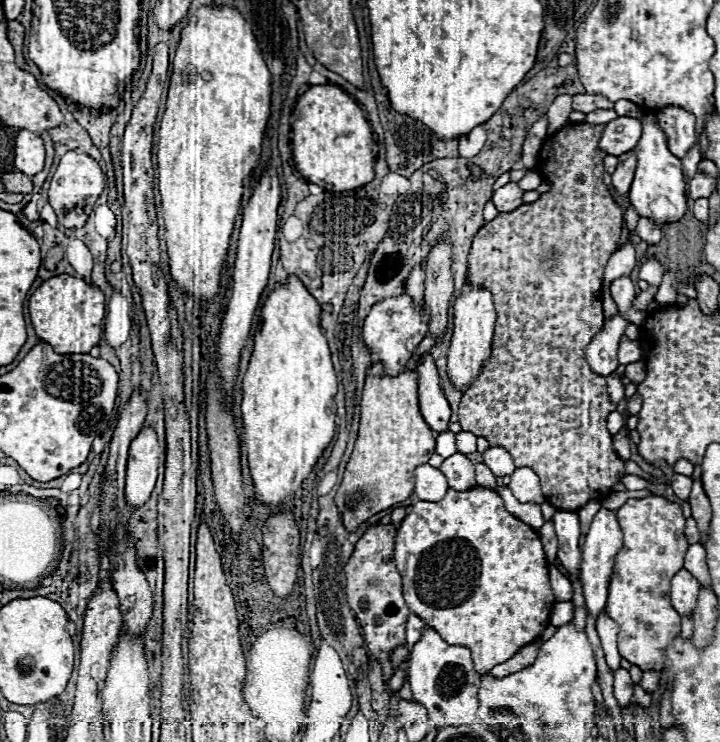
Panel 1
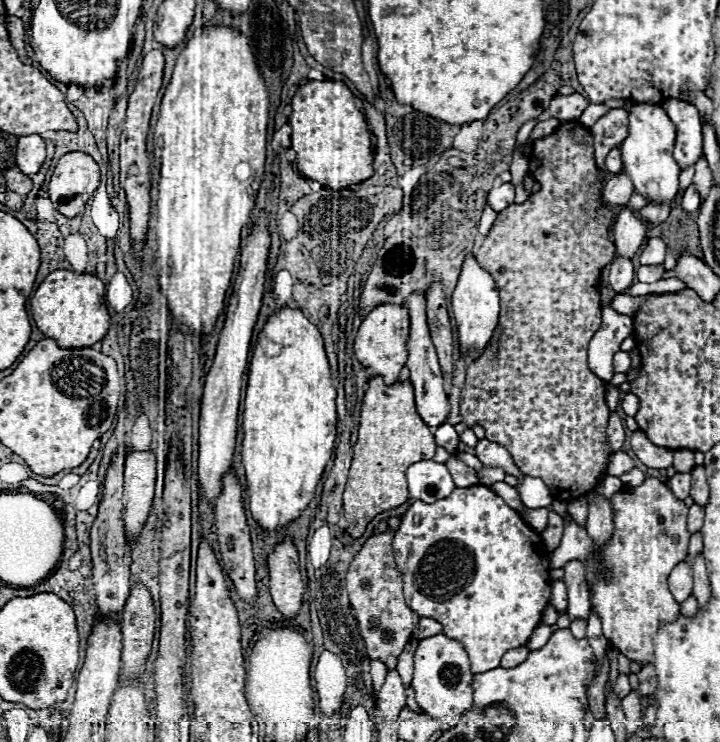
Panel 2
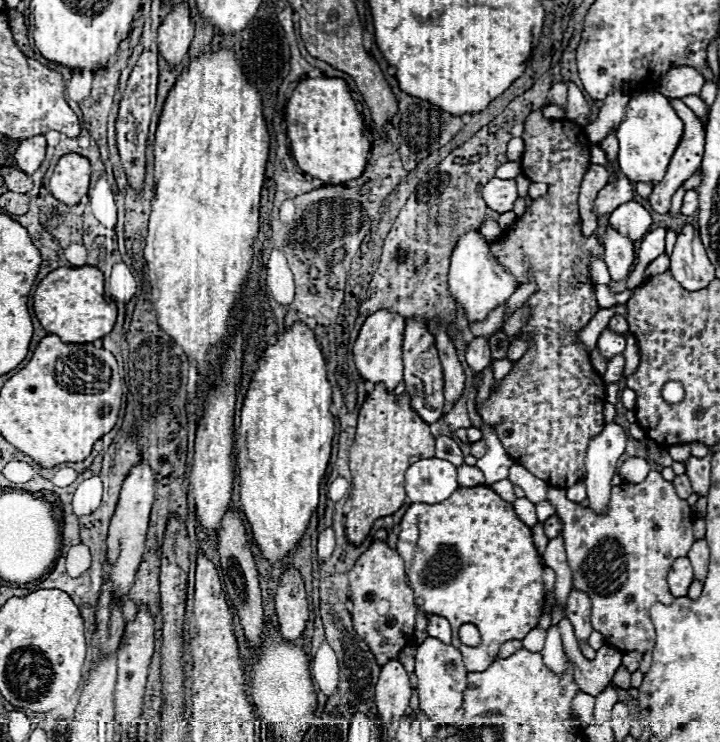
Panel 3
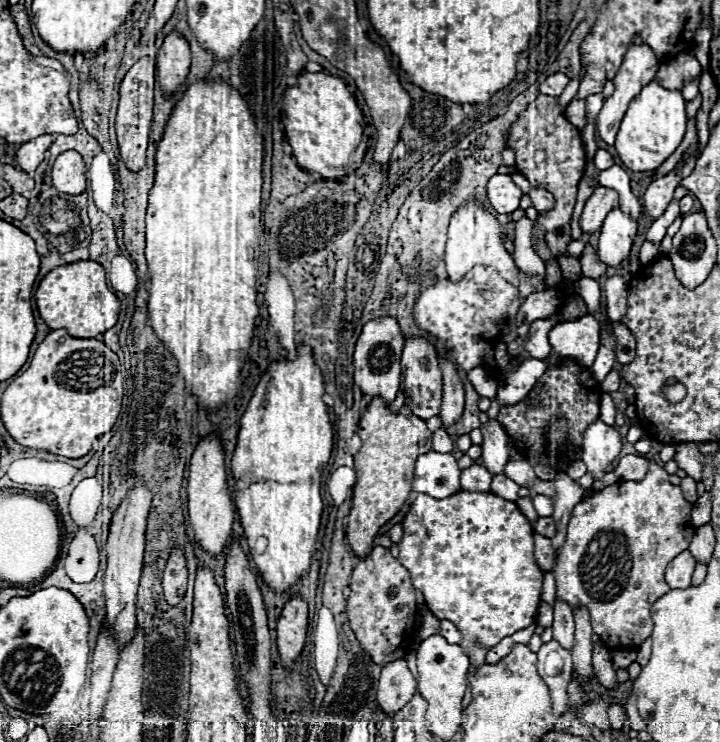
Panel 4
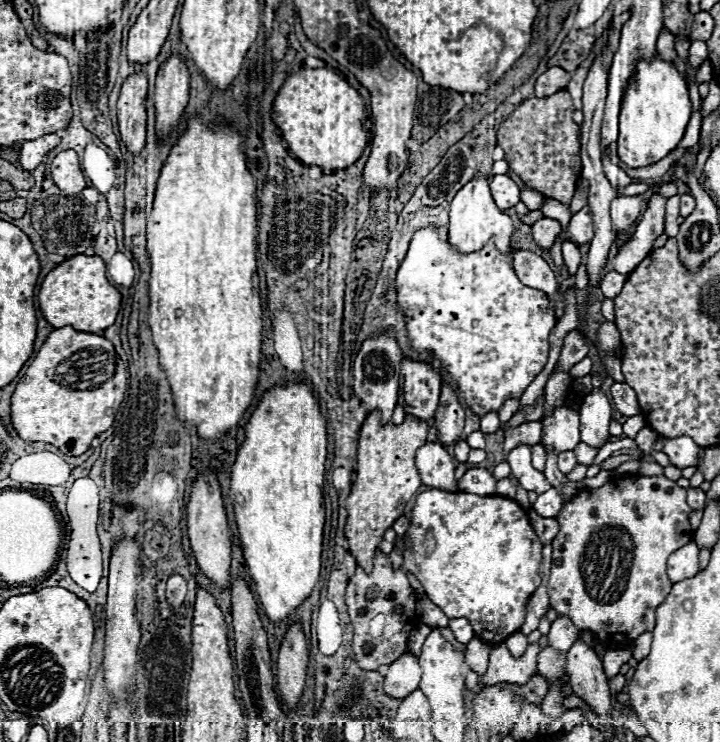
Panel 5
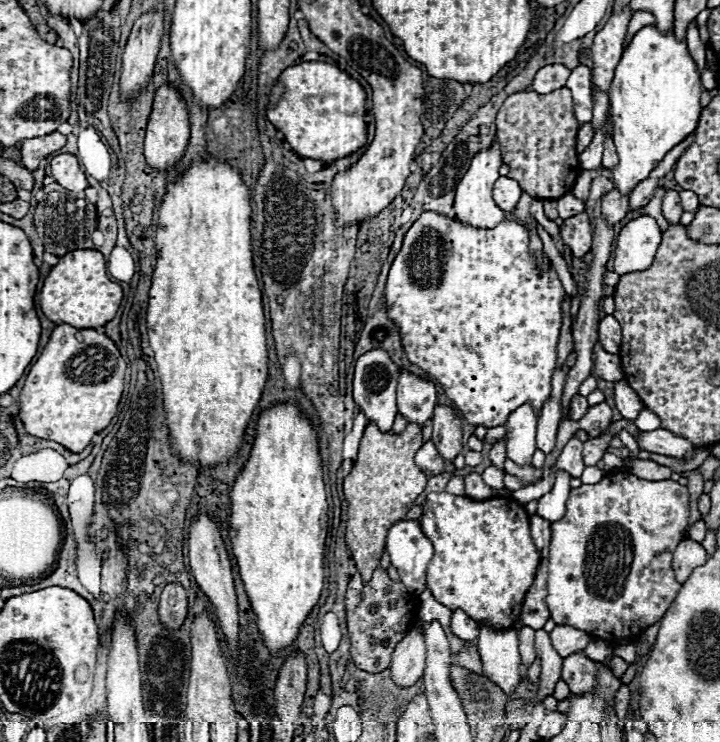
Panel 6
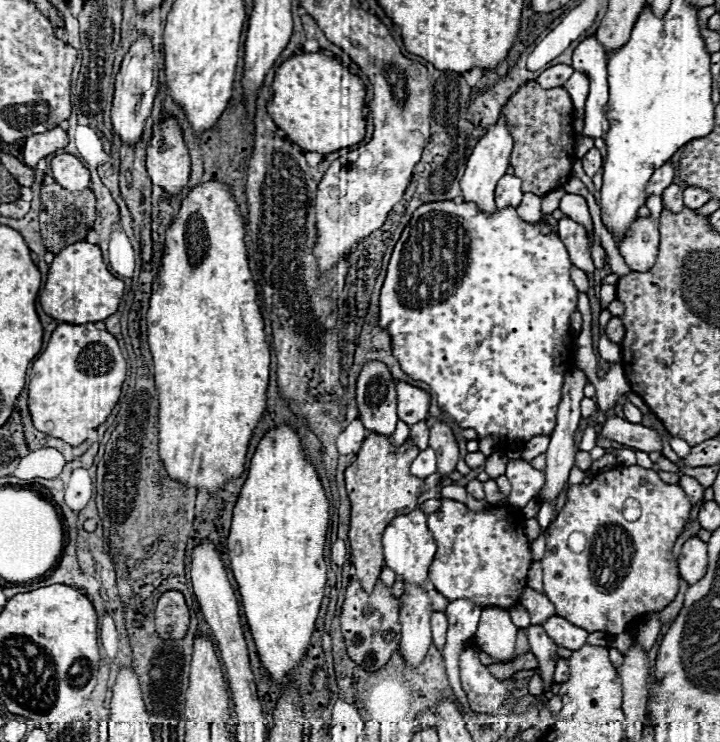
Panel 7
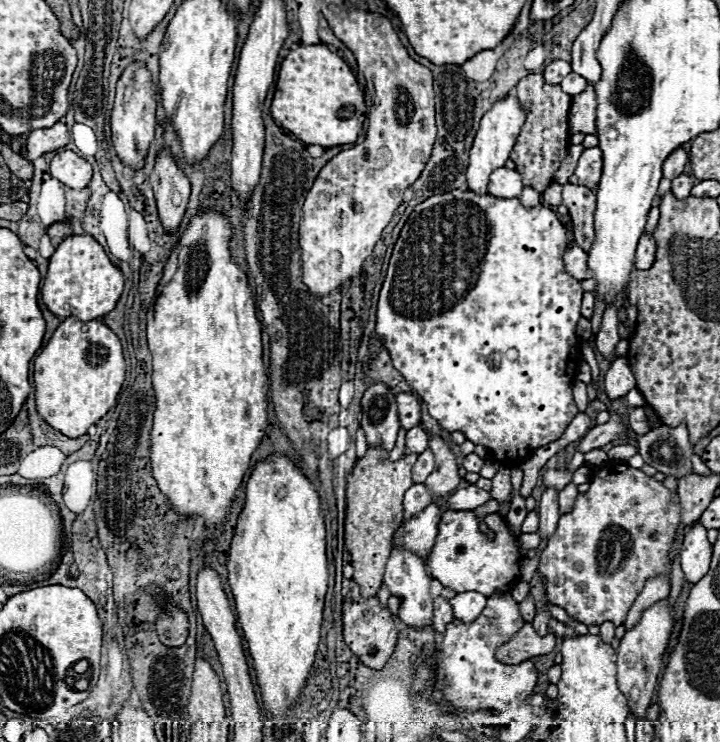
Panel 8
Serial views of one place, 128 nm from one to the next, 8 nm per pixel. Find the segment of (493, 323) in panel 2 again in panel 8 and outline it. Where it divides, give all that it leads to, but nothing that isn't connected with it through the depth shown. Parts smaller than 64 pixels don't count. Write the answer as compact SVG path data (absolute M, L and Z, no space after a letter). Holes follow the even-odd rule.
M508 94L504 100L498 100L482 118L480 128L476 132L474 144L470 148L470 164L466 170L468 190L476 194L488 194L488 176L498 168L504 166L520 132L520 126L524 124L524 110L520 108L520 102L514 94Z

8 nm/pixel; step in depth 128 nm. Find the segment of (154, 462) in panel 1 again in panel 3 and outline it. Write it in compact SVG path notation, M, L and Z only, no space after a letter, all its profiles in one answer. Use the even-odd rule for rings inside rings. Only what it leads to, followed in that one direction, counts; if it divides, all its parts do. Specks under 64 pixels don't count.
M140 462L138 466L130 468L130 472L122 484L120 500L118 500L116 512L110 522L110 530L108 530L108 562L110 562L110 578L114 584L116 598L124 600L132 588L134 574L140 566L142 552L144 552L152 502L154 502L154 472L146 462Z

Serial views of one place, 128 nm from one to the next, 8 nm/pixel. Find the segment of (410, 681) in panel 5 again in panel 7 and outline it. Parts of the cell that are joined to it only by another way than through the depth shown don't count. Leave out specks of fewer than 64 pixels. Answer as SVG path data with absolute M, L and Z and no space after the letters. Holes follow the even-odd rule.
M404 582L404 594L400 596L400 602L402 642L398 652L408 666L420 666L432 644L430 598L422 586L410 586Z

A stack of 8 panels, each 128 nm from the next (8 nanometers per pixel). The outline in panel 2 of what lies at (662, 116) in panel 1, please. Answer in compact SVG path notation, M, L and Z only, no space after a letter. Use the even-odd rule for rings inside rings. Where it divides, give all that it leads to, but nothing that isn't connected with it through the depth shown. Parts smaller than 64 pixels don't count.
M668 98L662 102L662 108L666 110L668 118L676 126L676 146L674 146L674 158L680 164L680 168L686 168L694 164L702 154L702 124L696 106L686 104L682 100Z

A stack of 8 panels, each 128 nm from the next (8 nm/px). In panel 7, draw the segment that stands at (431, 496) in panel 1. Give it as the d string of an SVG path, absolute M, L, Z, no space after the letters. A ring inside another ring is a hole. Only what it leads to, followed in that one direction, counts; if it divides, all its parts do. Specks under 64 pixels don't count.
M432 448L420 450L418 458L410 466L410 472L418 478L428 478L430 474L434 474L436 472L436 454L434 454L434 450Z

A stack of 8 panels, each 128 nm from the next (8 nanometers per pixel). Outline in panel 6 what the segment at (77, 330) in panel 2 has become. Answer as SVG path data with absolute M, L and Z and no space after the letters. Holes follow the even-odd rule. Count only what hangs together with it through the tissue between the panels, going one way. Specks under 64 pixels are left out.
M74 250L64 254L44 280L40 290L40 308L52 322L70 322L70 326L106 326L122 302L120 284L110 282L106 260L98 250Z

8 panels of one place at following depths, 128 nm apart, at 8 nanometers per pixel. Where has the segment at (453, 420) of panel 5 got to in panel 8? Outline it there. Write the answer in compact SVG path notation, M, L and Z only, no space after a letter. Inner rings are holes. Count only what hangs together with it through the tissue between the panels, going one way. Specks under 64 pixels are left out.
M440 436L430 438L430 450L436 456L436 468L434 472L426 478L428 488L434 492L434 498L438 496L448 496L450 492L456 490L460 476L458 476L458 464L456 456L450 450L448 442L444 442Z

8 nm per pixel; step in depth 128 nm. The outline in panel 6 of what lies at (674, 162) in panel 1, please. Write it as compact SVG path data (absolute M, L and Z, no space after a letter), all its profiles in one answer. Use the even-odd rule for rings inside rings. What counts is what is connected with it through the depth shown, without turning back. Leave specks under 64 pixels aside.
M644 26L624 50L612 86L608 90L610 96L610 114L614 120L614 144L618 150L618 166L612 170L616 180L616 188L622 194L630 194L638 182L648 178L648 174L656 168L656 164L688 134L694 132L702 106L700 106L700 76L696 72L696 64L686 48L686 42L678 42L674 34L660 34L654 26Z

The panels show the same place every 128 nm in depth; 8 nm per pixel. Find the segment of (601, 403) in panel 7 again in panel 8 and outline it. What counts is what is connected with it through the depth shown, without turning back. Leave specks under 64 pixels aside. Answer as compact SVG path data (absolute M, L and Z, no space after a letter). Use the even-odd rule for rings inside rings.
M626 358L612 360L612 366L604 374L604 390L610 400L618 400L626 396L636 386L634 374L630 370L630 364Z

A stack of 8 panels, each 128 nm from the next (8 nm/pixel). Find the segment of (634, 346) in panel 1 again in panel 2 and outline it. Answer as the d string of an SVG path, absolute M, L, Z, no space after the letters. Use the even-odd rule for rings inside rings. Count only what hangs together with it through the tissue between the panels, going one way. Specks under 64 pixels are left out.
M616 352L614 354L614 370L616 372L628 372L628 368L630 368L630 352Z

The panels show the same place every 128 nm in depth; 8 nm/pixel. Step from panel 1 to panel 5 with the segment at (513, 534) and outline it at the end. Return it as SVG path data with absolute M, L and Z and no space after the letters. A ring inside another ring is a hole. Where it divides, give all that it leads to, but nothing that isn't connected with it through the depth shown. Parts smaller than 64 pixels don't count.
M426 490L416 496L406 536L410 548L404 552L402 568L420 580L426 596L448 618L466 618L474 636L492 646L520 630L526 618L526 604L540 586L538 568L542 560L542 542L534 534L526 510L518 502L498 496L482 498L466 492Z

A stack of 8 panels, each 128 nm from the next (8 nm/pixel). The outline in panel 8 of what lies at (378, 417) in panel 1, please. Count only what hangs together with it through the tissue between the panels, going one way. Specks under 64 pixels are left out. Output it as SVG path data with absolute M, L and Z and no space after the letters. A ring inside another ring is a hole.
M376 446L368 448L368 452L362 458L358 458L352 472L348 472L346 476L346 496L348 496L346 548L352 556L354 582L362 588L364 598L374 596L382 586L384 566L392 550L392 536L404 518L402 498L404 492L414 484L412 482L414 462L416 454L404 454L400 460L390 462L388 452L382 446Z

